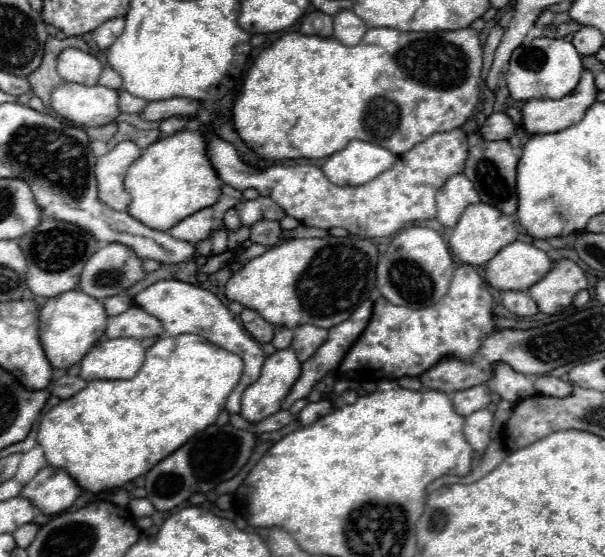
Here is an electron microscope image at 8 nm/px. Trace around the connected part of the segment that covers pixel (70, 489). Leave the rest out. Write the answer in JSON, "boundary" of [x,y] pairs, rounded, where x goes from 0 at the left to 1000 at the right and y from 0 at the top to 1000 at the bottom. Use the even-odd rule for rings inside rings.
{"boundary":[[[73,838],[53,864],[40,871],[33,889],[56,903],[73,925],[86,928],[109,917],[126,899],[132,874],[109,846]]]}

